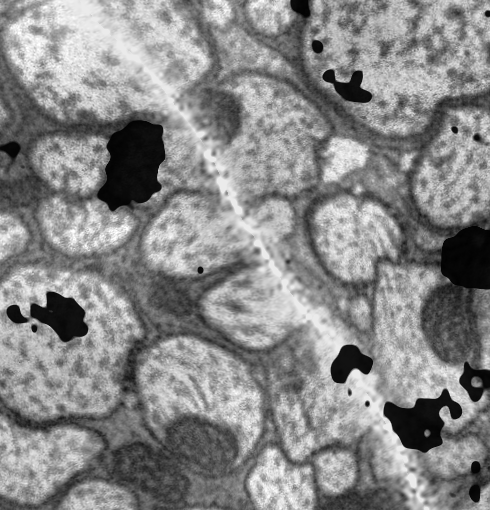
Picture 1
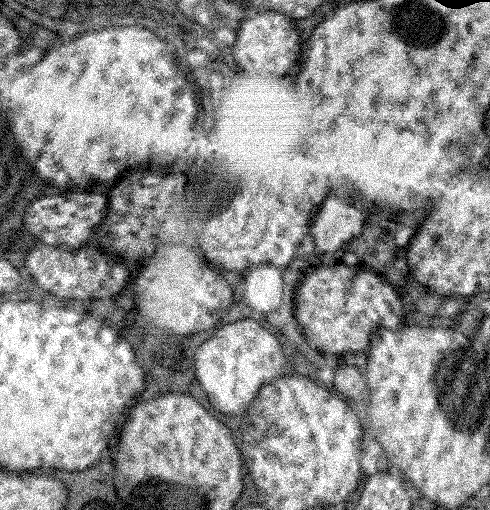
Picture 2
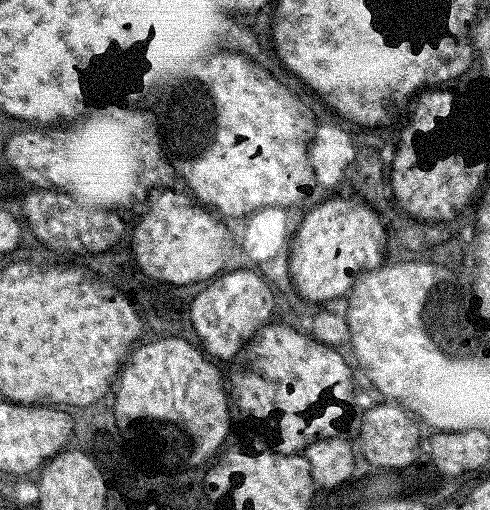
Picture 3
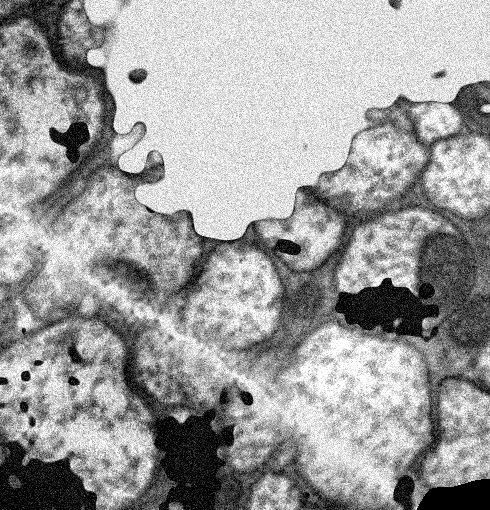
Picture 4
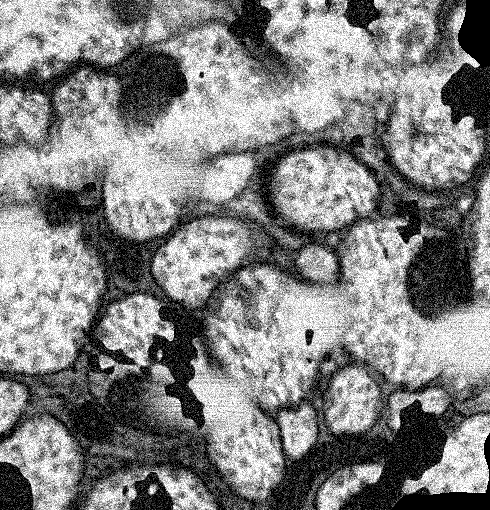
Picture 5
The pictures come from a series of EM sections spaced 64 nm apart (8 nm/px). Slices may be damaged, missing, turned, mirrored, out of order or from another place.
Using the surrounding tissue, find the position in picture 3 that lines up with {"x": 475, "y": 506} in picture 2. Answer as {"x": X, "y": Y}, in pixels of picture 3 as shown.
{"x": 481, "y": 428}

